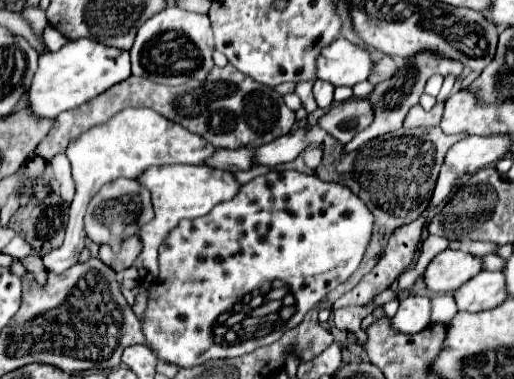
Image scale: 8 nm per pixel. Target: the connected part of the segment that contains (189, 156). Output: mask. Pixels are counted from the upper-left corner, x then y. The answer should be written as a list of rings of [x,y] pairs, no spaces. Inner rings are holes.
[[[125,109],[119,111],[113,119],[109,119],[103,125],[97,125],[83,133],[79,139],[75,139],[67,147],[67,157],[73,167],[73,181],[75,181],[75,199],[71,203],[71,215],[67,225],[65,241],[59,249],[53,249],[43,257],[43,263],[47,271],[63,273],[71,265],[77,263],[77,257],[81,249],[85,247],[85,227],[83,217],[87,211],[89,201],[95,197],[95,193],[109,181],[119,177],[139,177],[143,171],[147,171],[151,165],[173,165],[173,163],[189,163],[199,165],[207,161],[215,153],[215,147],[207,143],[205,139],[199,139],[199,135],[187,131],[185,127],[179,127],[179,123],[171,123],[171,119],[159,115],[153,109]]]

